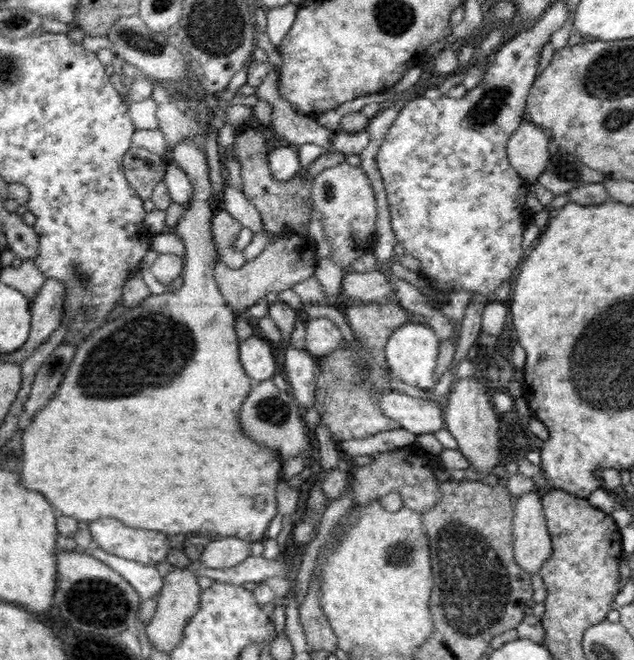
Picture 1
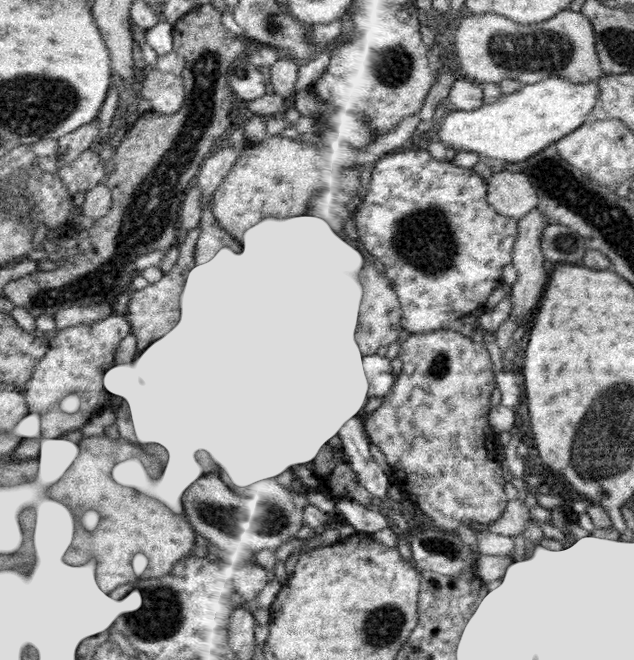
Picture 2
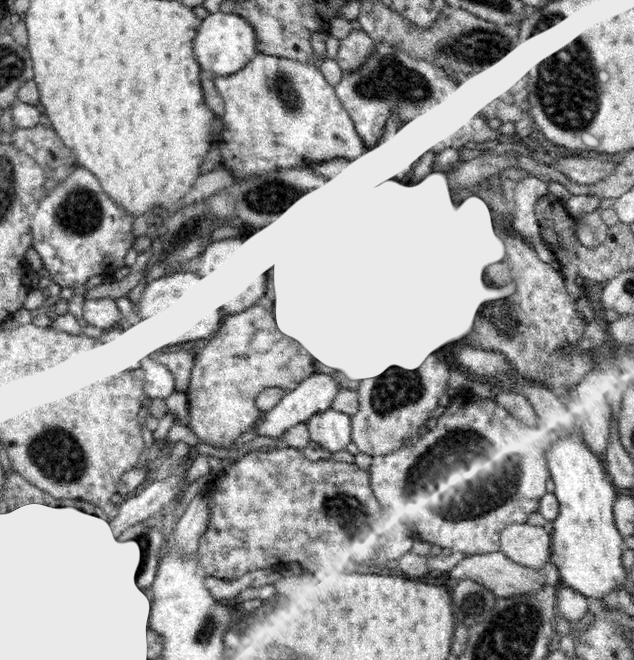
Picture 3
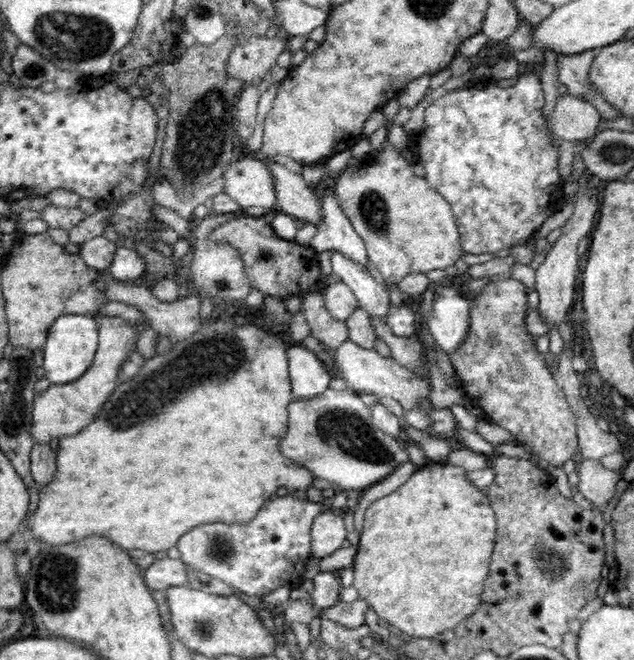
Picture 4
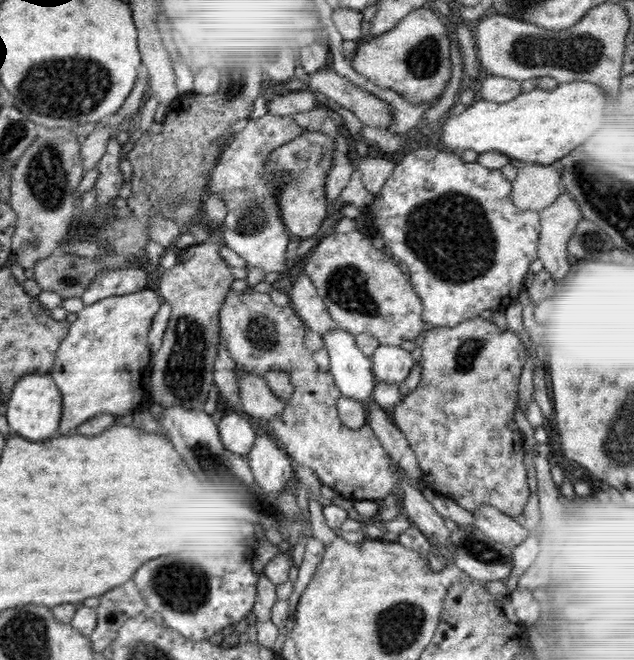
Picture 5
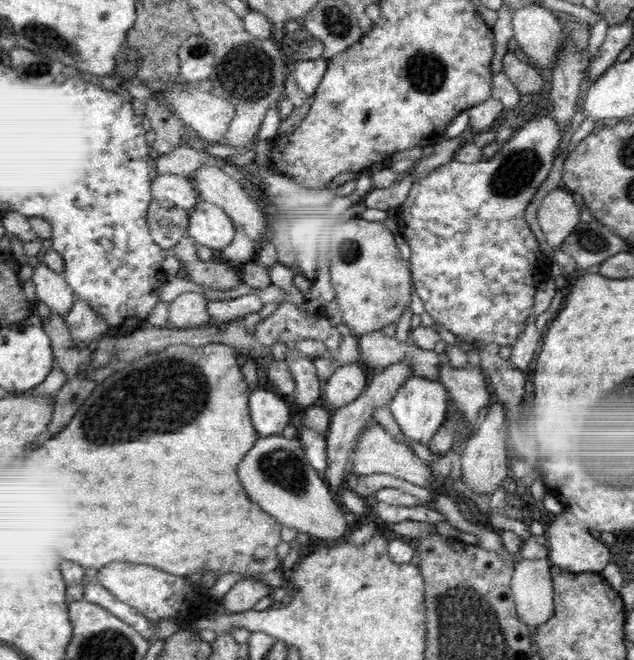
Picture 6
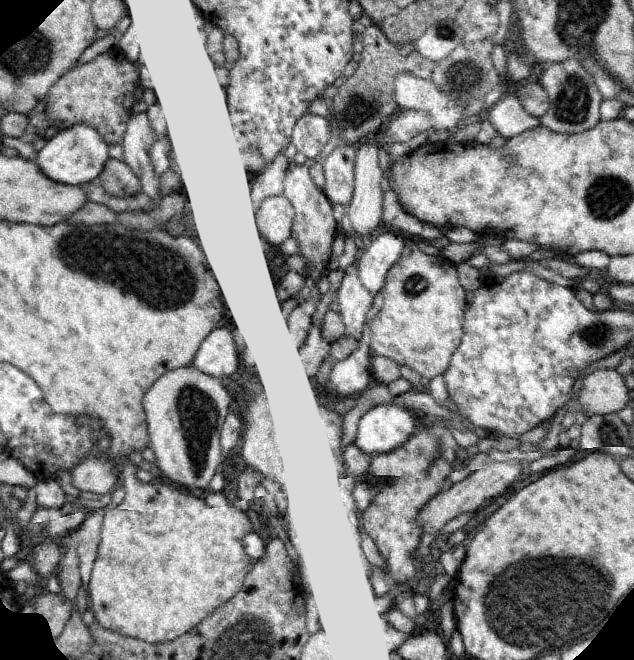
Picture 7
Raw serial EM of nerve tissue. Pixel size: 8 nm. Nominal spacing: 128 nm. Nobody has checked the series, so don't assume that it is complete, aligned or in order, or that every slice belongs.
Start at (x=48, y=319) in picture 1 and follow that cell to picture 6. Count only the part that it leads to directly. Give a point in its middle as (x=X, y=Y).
(x=83, y=322)

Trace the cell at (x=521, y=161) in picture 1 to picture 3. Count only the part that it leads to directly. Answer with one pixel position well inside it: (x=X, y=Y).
(x=526, y=546)

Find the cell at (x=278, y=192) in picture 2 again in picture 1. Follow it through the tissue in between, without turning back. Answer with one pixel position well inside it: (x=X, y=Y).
(x=393, y=6)

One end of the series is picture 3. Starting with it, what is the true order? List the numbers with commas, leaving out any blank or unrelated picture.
3, 5, 2, 4, 7, 6, 1

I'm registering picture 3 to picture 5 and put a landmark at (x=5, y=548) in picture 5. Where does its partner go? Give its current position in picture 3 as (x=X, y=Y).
(x=90, y=32)

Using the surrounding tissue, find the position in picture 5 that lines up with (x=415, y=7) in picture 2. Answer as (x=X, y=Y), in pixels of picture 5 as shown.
(x=443, y=2)

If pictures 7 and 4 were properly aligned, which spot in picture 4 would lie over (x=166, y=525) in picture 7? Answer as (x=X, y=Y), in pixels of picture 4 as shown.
(x=398, y=533)

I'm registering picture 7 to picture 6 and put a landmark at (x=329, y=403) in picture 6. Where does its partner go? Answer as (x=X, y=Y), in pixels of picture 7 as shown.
(x=315, y=379)

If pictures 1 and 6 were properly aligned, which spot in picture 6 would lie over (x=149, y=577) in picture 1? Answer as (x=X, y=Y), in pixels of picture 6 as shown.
(x=151, y=622)

